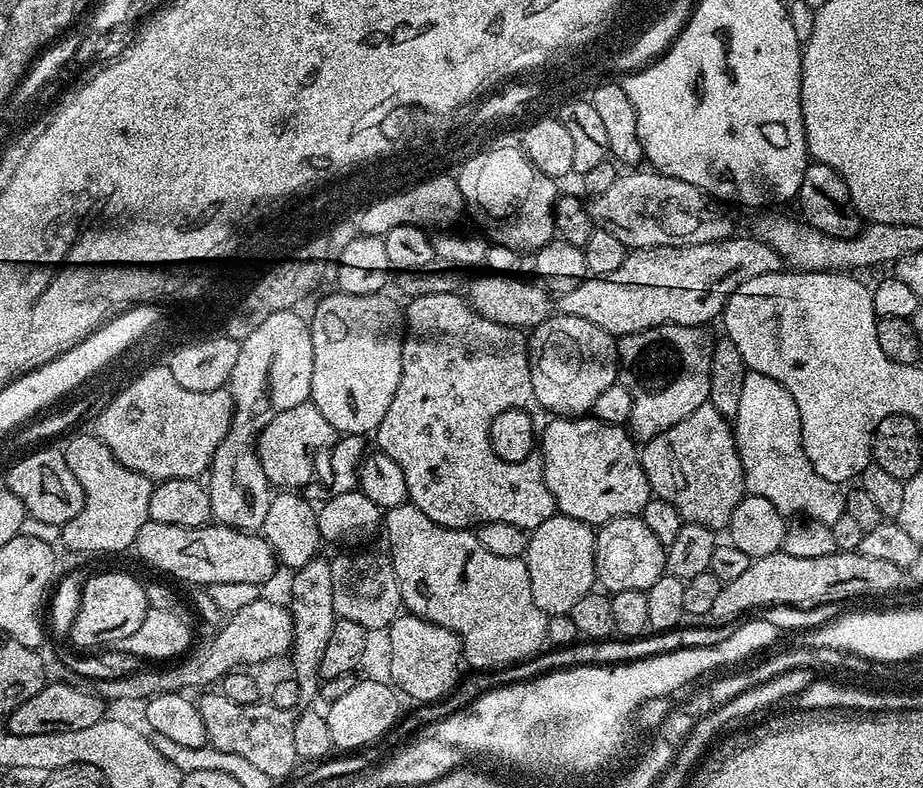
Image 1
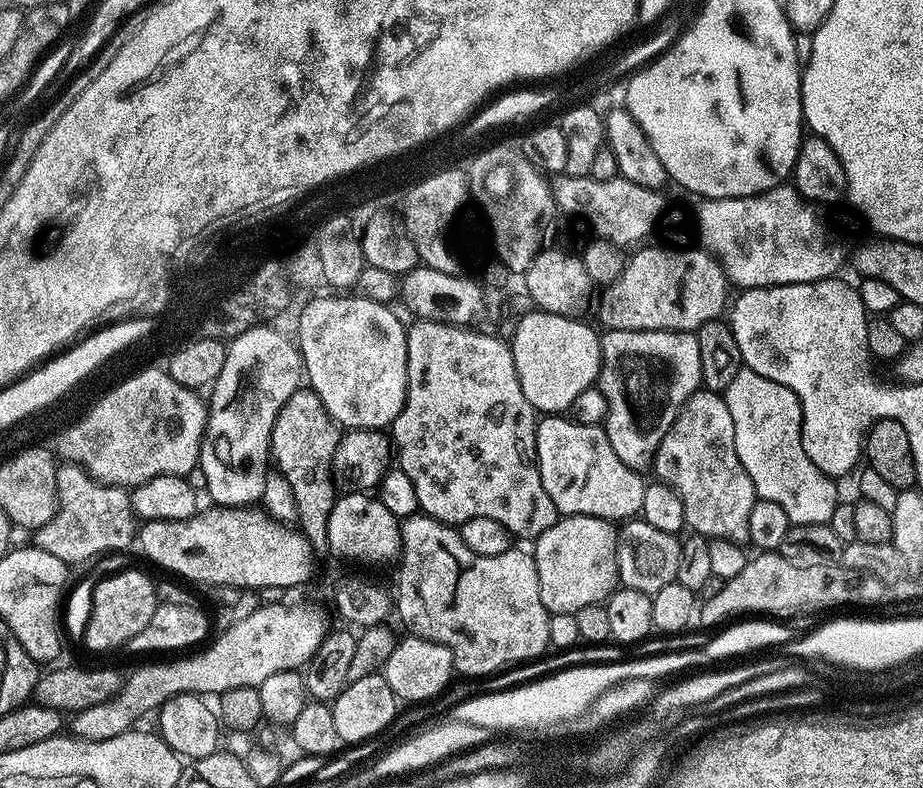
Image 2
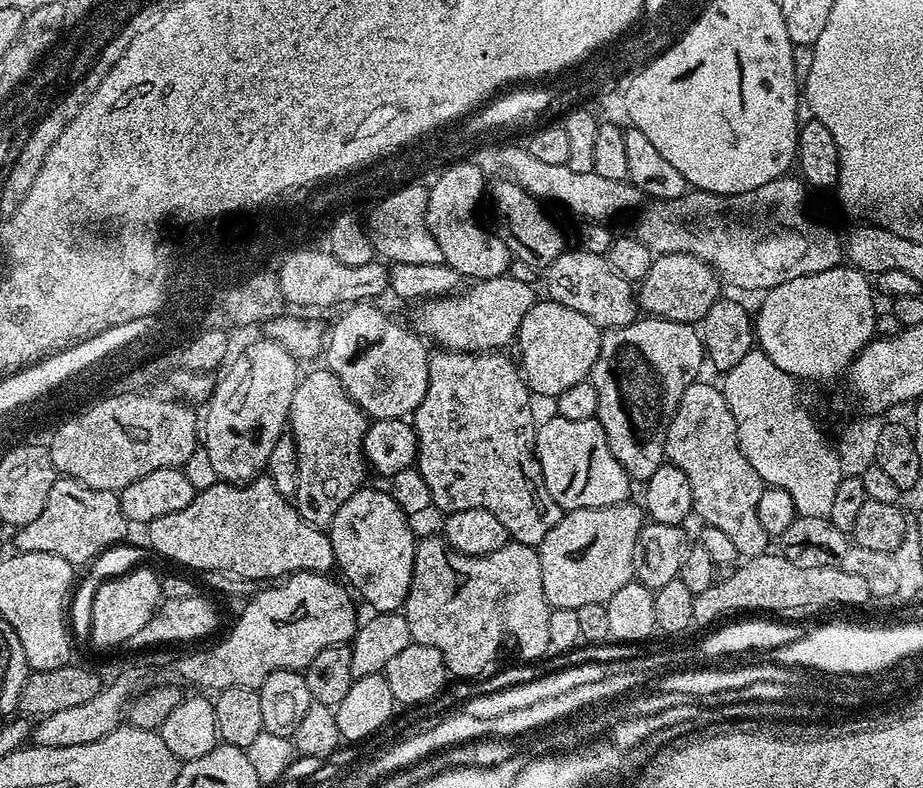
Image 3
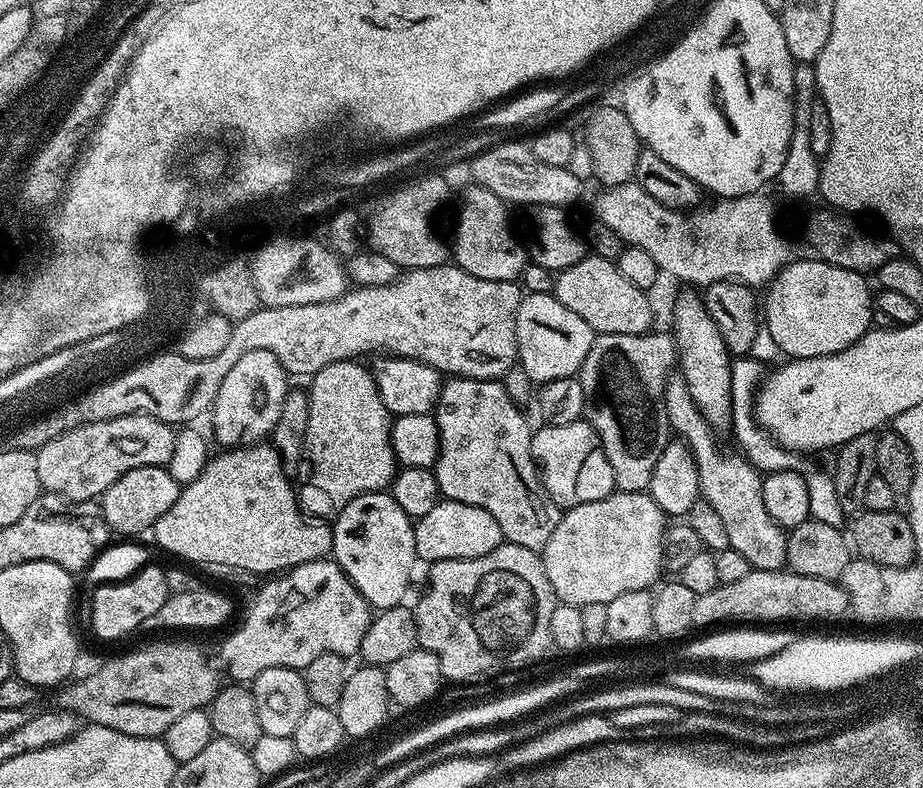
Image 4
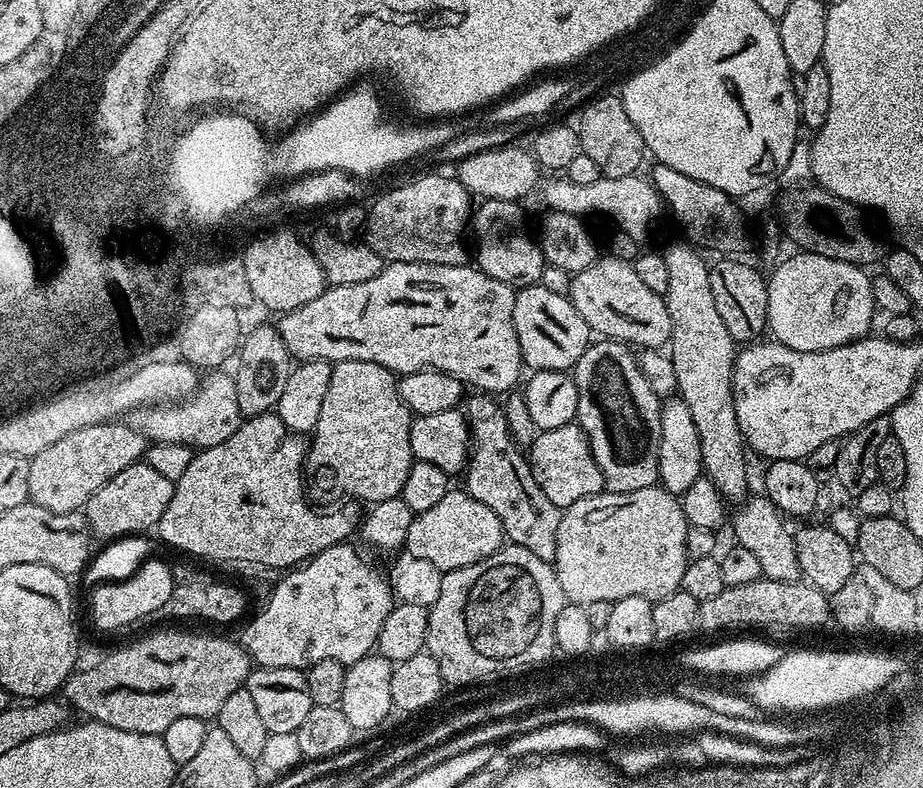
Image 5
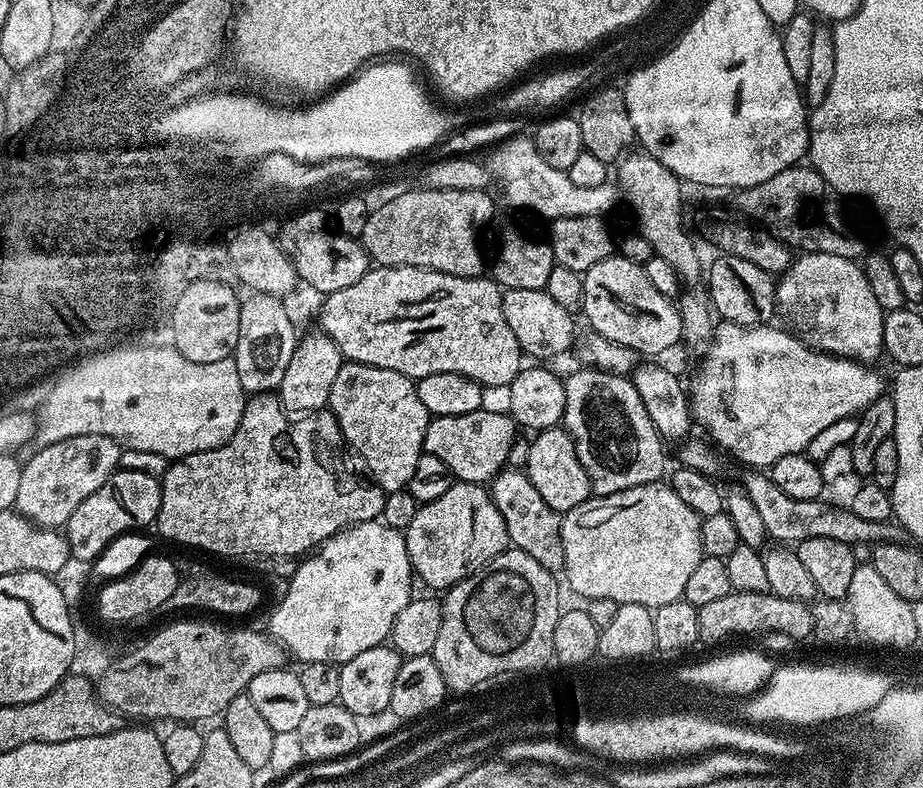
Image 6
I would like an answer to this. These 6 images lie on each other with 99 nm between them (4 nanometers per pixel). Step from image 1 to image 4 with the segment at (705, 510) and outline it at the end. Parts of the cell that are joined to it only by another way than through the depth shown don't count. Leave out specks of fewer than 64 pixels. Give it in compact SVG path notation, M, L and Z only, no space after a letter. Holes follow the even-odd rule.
M673 374L668 377L664 387L664 413L668 415L669 429L683 440L694 454L703 503L714 506L718 518L722 518L723 524L726 525L726 535L730 538L730 548L742 554L752 568L784 568L788 562L788 532L780 528L778 522L770 518L770 514L766 514L766 505L762 502L761 473L743 455L735 451L727 452L716 441L717 433L706 422L706 418L702 418L702 410L698 410L684 376Z

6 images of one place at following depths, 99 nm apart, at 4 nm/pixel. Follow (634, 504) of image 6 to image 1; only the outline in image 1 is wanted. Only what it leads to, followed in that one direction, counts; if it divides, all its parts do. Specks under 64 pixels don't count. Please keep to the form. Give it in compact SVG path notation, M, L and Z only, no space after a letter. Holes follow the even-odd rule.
M551 516L542 522L542 526L531 529L528 550L522 558L530 570L530 591L534 594L534 602L538 602L538 610L542 610L545 616L569 615L574 602L593 591L597 583L595 544L593 525L569 516Z

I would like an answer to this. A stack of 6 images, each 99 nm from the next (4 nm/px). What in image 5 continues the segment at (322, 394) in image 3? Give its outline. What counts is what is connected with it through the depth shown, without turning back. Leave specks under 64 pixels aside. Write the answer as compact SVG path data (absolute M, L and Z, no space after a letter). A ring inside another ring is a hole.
M335 361L330 386L326 386L326 399L322 401L322 411L318 414L316 431L310 436L312 448L310 444L306 452L307 475L332 488L340 487L353 501L368 500L369 505L399 496L402 486L406 486L406 474L410 474L410 466L414 462L410 450L413 419L414 413L400 397L400 386L393 372L378 366L378 362Z

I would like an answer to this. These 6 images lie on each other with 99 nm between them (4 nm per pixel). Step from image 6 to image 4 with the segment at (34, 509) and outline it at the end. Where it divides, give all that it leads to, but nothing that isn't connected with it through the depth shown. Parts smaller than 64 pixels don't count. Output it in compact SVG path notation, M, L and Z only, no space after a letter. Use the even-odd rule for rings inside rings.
M142 412L133 416L118 416L102 422L79 424L77 428L71 428L61 436L56 436L50 442L46 442L36 452L40 487L45 493L65 496L68 500L77 502L96 500L103 496L107 488L114 486L114 482L118 482L118 478L122 478L126 470L134 470L138 466L151 464L167 465L174 454L176 435L173 425L153 416L145 416Z

